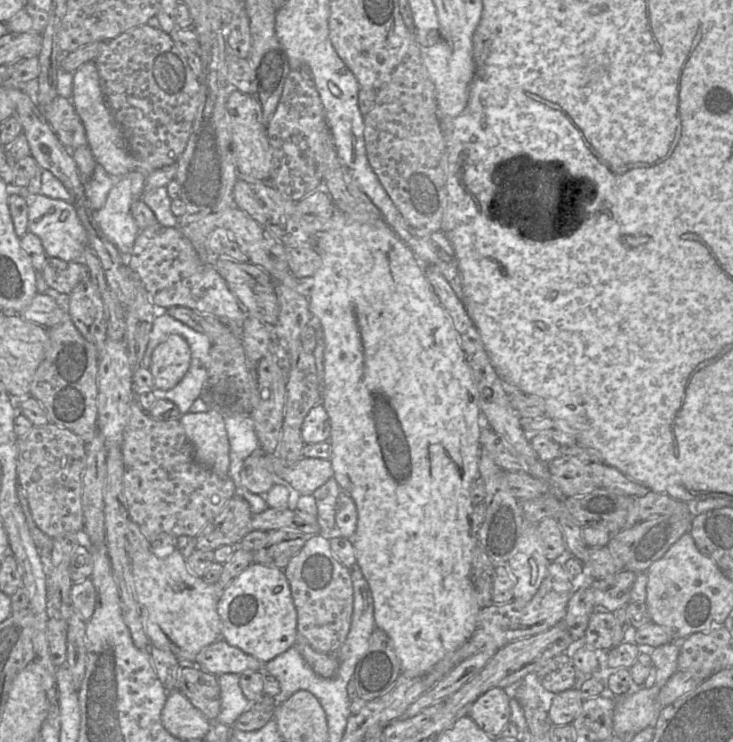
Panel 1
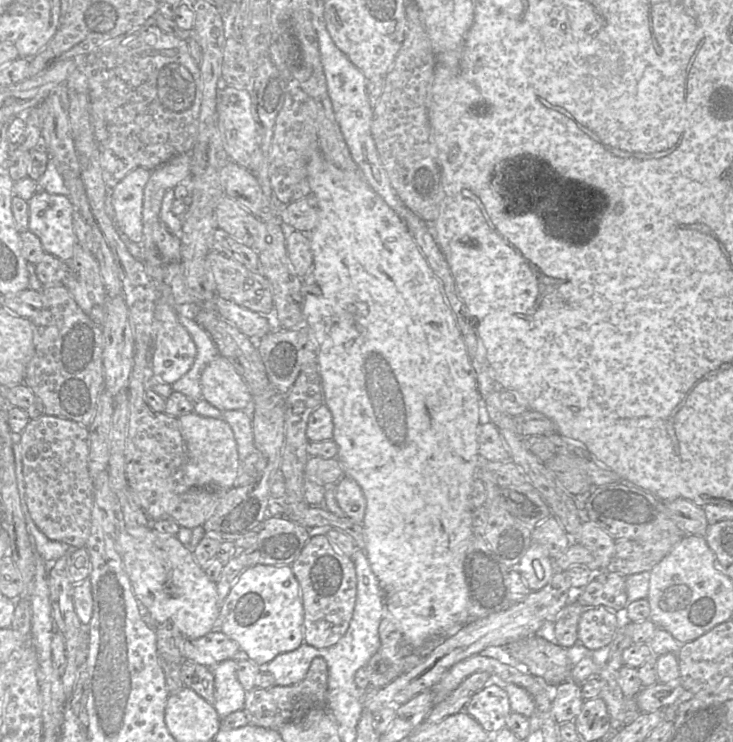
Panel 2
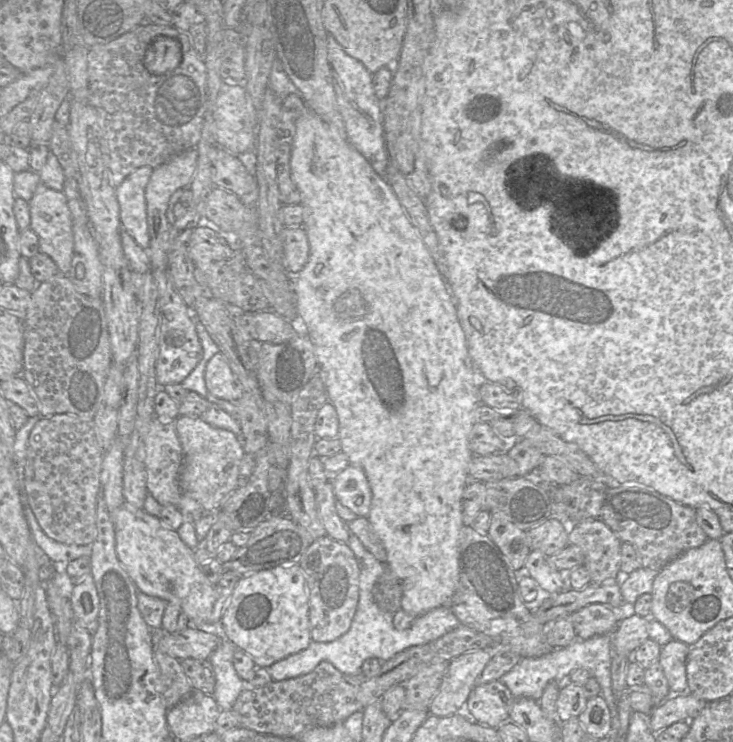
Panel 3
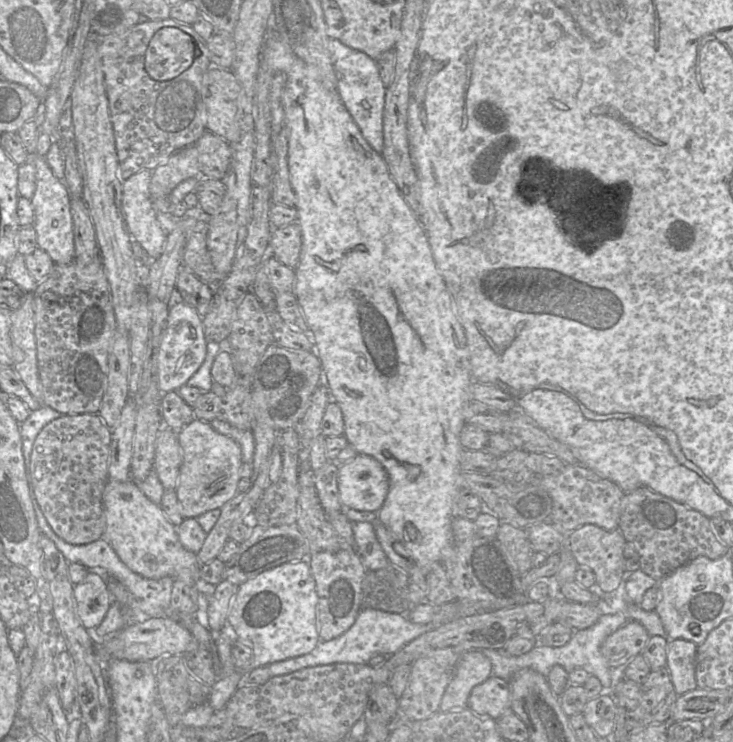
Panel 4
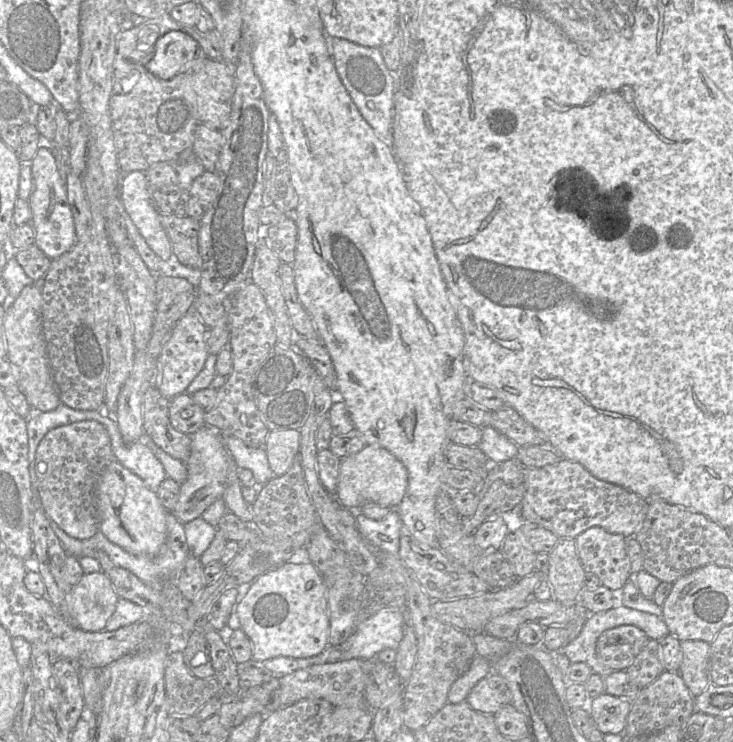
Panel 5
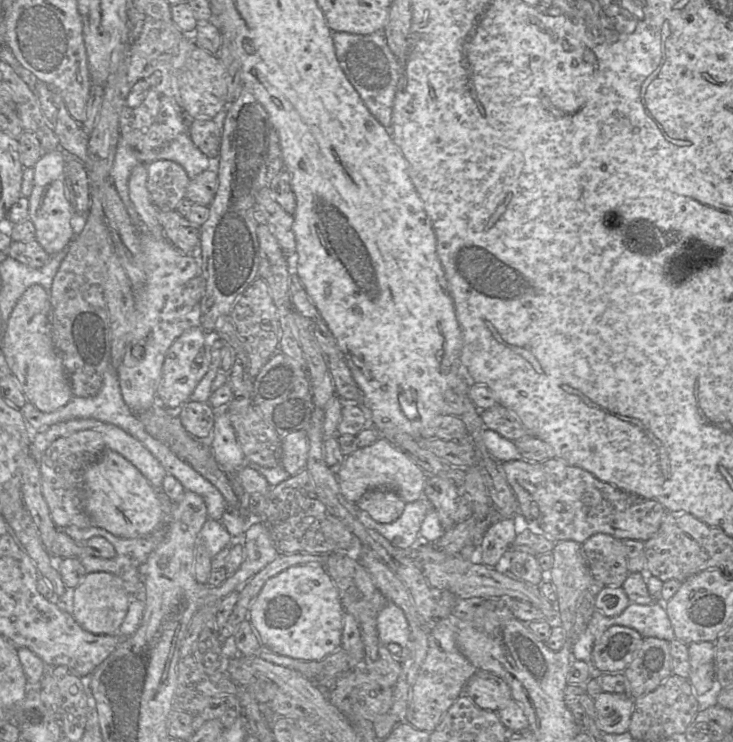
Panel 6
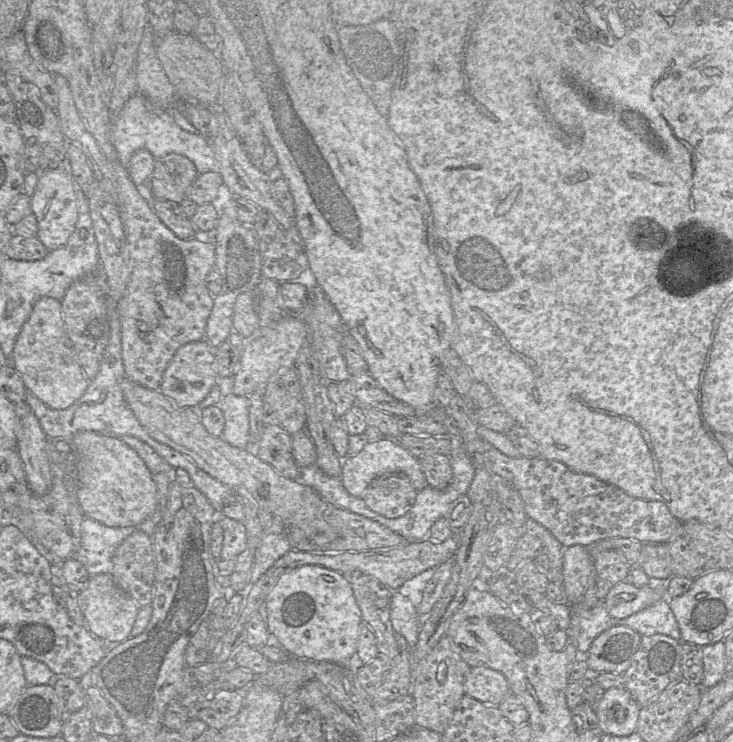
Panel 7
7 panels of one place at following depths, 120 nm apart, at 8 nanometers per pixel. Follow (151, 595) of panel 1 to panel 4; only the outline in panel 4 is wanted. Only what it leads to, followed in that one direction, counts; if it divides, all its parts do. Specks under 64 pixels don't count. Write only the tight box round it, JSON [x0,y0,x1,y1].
[103,480,203,592]

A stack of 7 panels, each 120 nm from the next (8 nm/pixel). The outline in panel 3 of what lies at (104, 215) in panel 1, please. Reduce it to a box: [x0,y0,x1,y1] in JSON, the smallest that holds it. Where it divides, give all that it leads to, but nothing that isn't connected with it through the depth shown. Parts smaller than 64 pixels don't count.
[115,166,152,250]

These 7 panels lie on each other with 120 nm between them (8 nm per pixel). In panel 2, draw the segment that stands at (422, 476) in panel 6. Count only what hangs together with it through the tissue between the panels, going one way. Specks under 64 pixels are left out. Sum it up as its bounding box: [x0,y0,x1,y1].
[334,475,366,524]

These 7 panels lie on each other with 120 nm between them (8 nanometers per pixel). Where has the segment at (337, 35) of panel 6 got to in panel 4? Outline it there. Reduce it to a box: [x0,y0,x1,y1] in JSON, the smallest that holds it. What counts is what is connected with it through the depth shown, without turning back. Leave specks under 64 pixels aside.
[329,38,386,154]

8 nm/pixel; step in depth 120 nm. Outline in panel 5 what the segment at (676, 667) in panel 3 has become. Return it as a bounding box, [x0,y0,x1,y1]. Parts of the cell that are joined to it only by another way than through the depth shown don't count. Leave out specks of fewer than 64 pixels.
[678,641,710,697]

